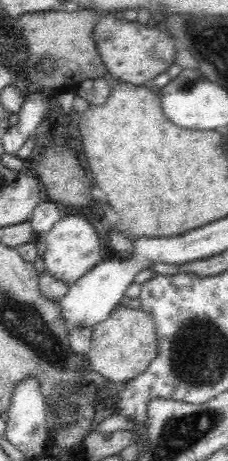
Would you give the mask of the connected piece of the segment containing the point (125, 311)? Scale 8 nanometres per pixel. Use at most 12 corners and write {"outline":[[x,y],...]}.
{"outline":[[124,303],[93,327],[85,364],[124,384],[157,355],[152,317]]}

